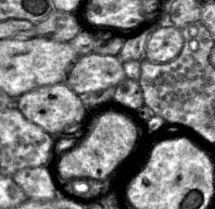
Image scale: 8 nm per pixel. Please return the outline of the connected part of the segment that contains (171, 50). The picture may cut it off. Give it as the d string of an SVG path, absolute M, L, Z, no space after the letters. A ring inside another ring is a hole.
M167 22L148 38L144 59L152 63L169 63L176 59L183 48L183 36L178 29Z

